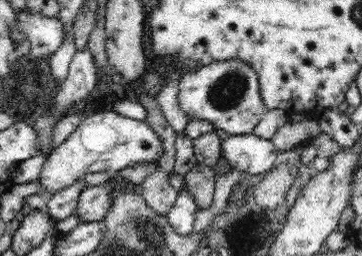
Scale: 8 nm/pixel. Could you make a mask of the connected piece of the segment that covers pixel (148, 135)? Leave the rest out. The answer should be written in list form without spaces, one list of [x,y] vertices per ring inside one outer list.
[[[97,111],[95,115],[87,117],[77,131],[61,143],[49,159],[43,165],[39,187],[43,187],[45,193],[41,193],[45,199],[49,195],[61,191],[63,187],[73,185],[79,179],[85,179],[87,173],[99,173],[99,171],[121,171],[127,167],[133,167],[135,163],[161,159],[163,155],[163,143],[155,135],[155,131],[147,125],[147,121],[137,121],[123,117],[115,111]]]

